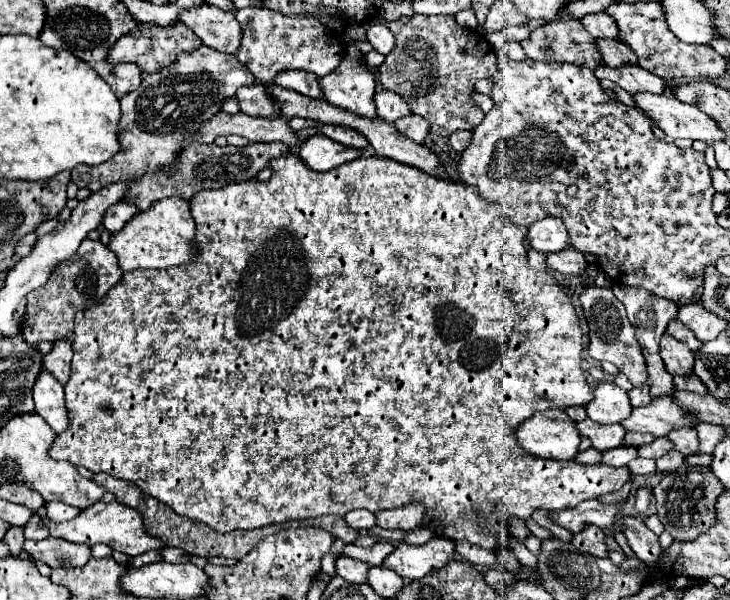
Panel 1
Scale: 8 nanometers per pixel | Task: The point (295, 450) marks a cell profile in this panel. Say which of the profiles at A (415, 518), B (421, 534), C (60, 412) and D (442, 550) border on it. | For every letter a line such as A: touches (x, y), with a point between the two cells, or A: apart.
A: touches (407, 504)
B: touches (430, 529)
C: touches (67, 411)
D: touches (445, 538)

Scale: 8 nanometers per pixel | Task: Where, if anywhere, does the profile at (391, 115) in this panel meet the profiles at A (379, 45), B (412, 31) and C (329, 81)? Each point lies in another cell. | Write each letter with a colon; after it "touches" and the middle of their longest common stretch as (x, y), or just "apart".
A: apart
B: touches (401, 98)
C: touches (374, 105)

